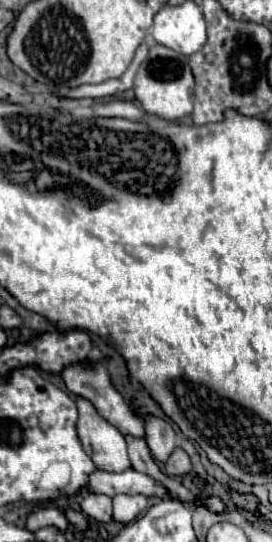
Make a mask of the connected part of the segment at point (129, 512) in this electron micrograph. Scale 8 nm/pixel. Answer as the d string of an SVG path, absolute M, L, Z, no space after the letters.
M115 495L113 497L113 519L127 525L135 521L147 509L145 495Z

